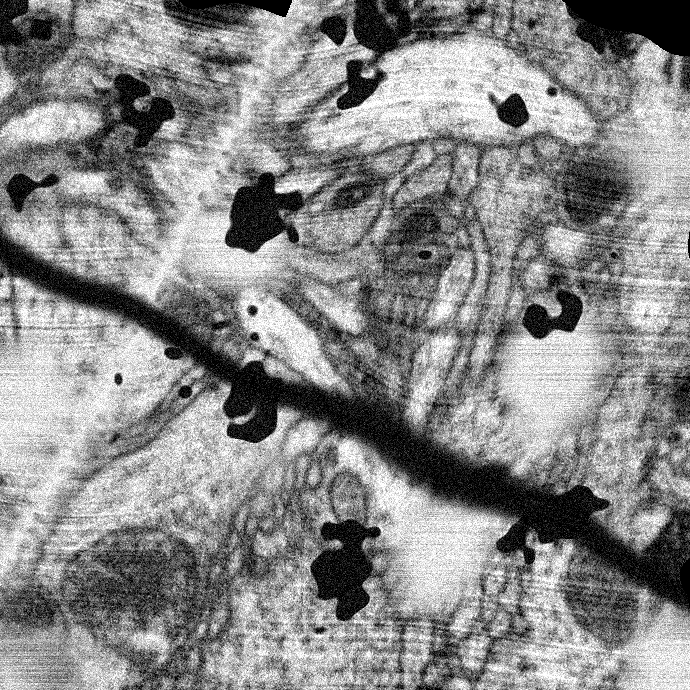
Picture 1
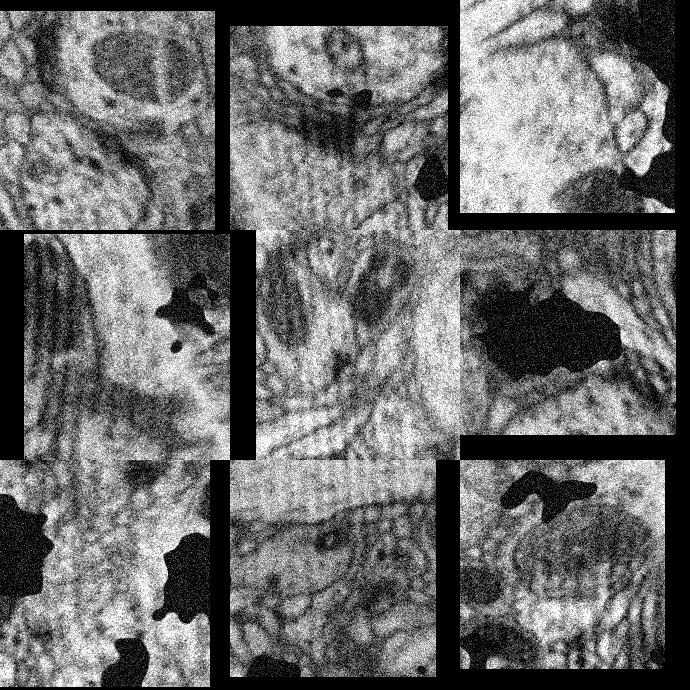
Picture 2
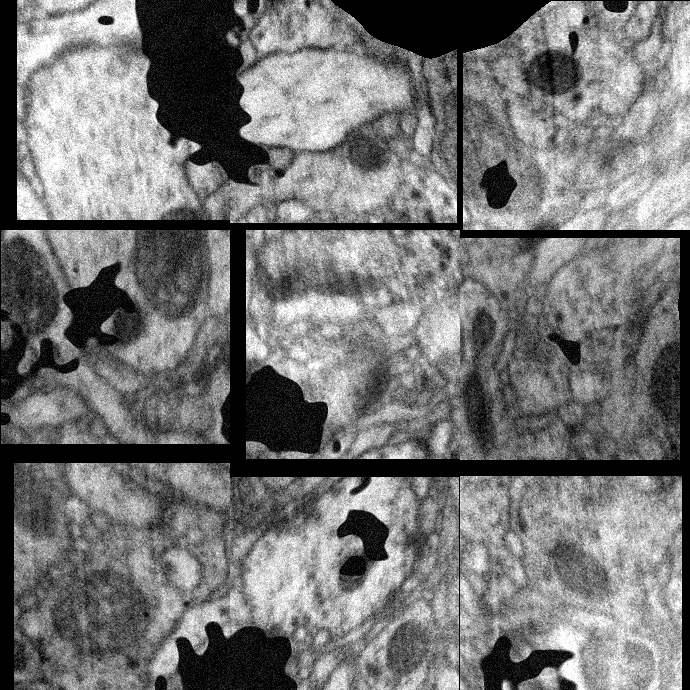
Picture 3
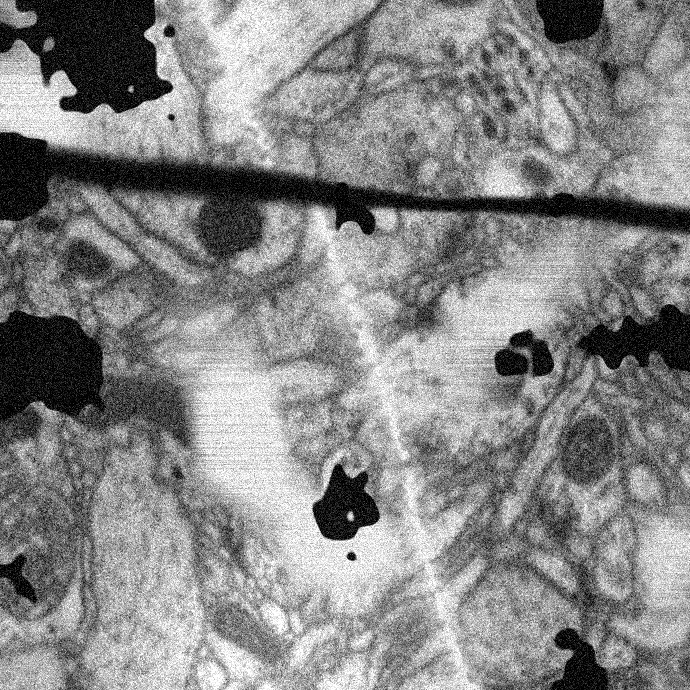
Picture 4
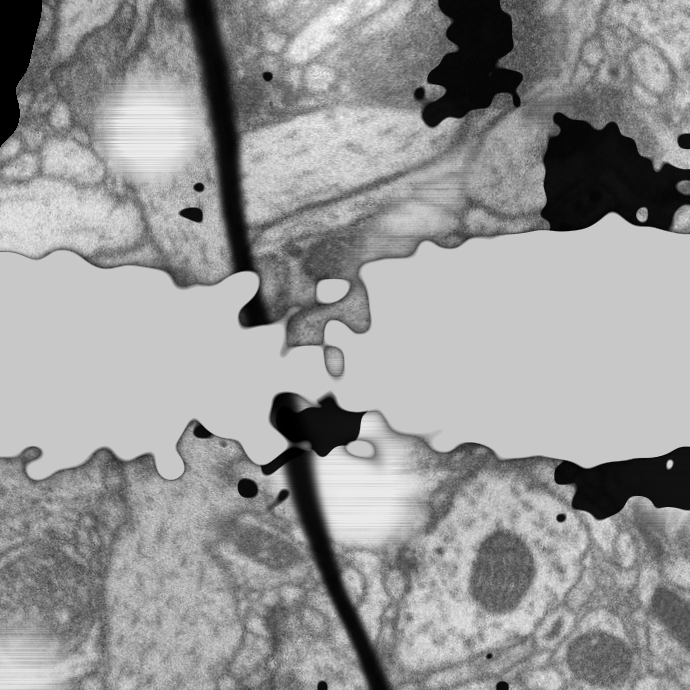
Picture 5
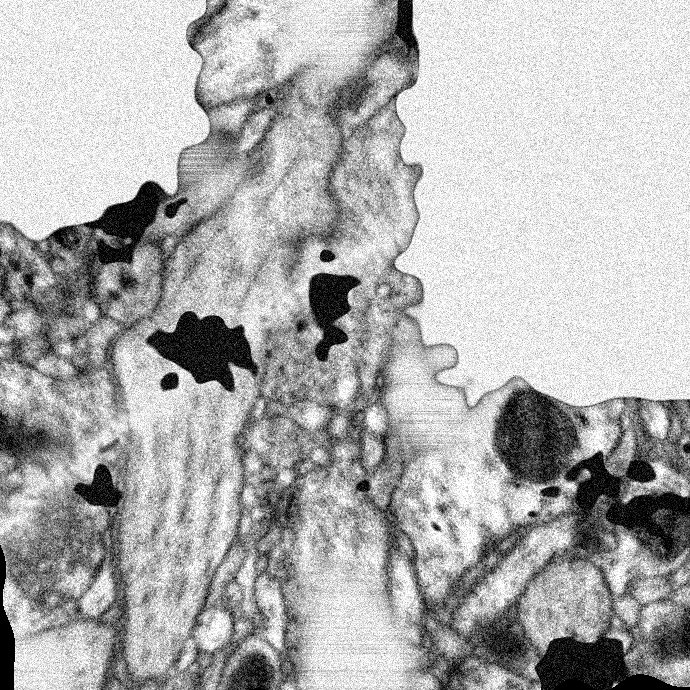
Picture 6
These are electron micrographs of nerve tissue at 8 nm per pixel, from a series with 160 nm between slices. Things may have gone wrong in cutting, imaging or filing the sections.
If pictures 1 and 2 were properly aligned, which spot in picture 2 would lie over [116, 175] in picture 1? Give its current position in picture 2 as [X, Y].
[590, 60]

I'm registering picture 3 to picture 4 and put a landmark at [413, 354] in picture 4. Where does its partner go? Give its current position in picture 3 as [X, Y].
[283, 561]

